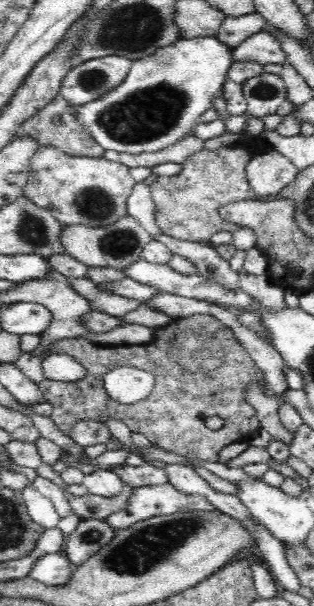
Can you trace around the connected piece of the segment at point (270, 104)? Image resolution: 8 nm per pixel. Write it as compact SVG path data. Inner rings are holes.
M263 72L260 76L245 80L243 95L247 100L246 114L262 117L276 114L287 98L287 90L281 75Z

